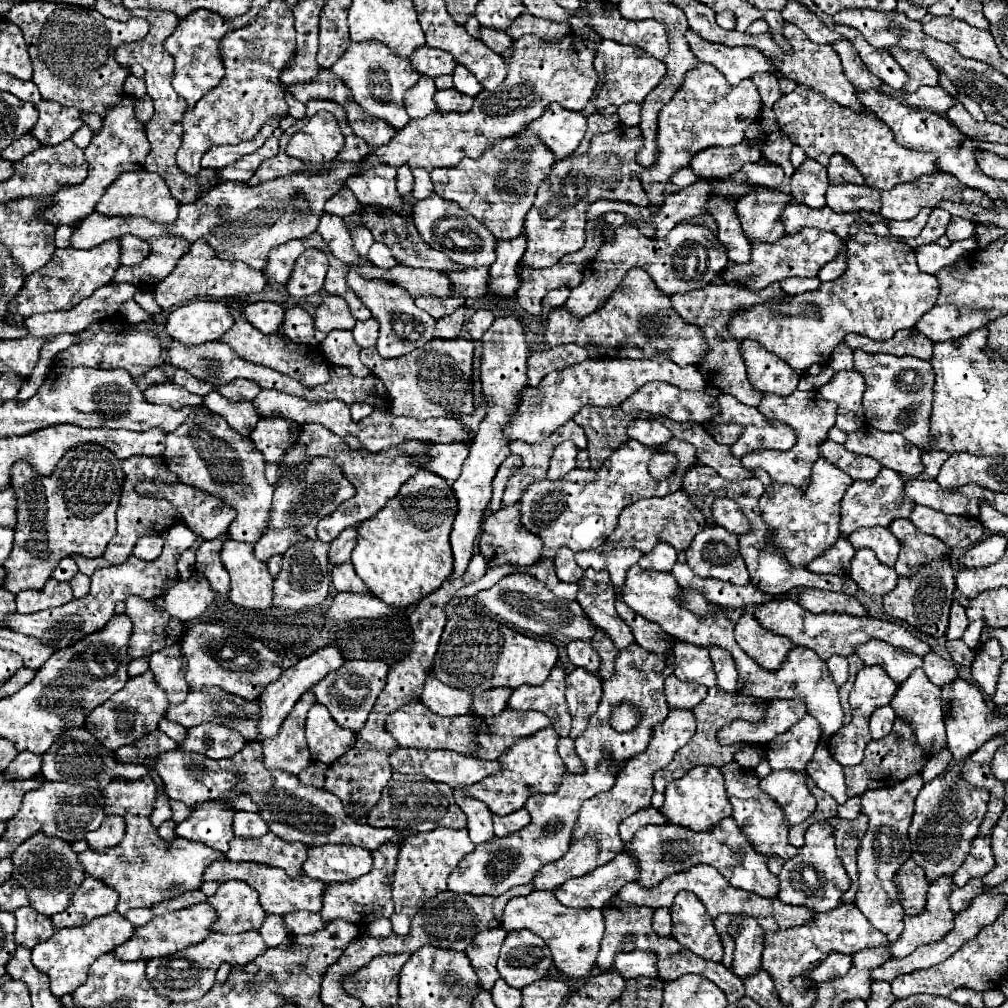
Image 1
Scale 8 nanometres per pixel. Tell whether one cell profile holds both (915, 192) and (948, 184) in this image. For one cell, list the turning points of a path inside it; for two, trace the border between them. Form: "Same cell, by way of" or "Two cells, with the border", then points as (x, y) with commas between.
Same cell, by way of (933, 189)

